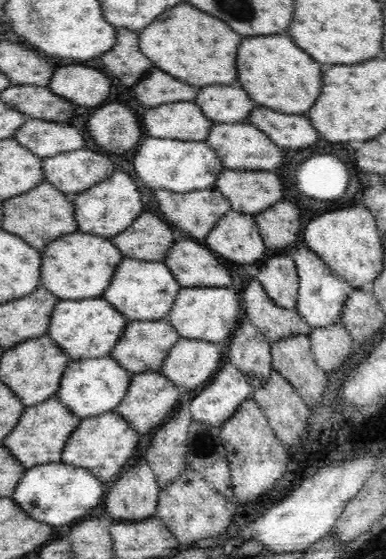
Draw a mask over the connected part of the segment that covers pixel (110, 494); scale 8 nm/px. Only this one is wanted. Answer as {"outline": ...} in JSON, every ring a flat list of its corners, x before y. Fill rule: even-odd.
{"outline":[[137,457,128,463,119,477,108,486,105,506,108,518,117,522,139,522,143,518,151,518,157,514,159,490,155,473,143,457]]}

